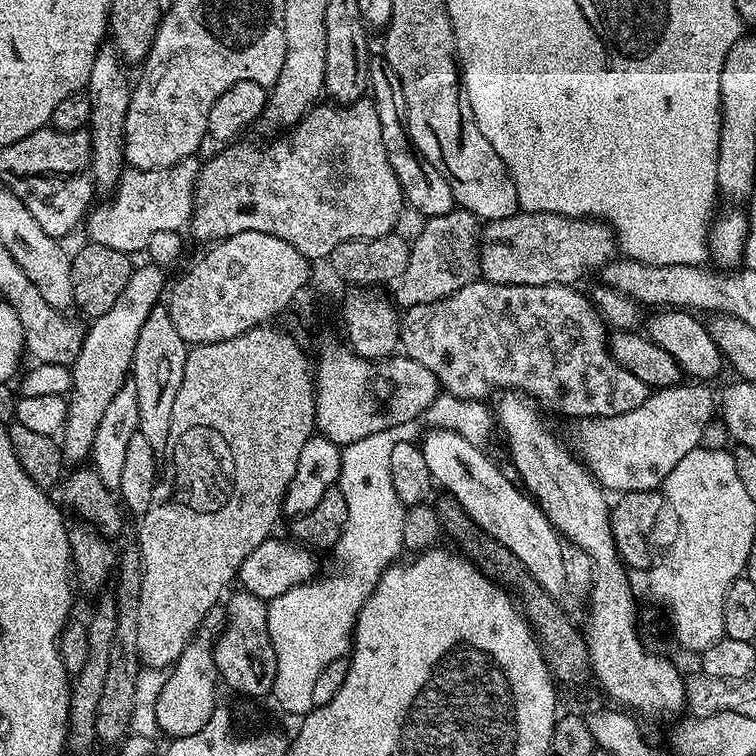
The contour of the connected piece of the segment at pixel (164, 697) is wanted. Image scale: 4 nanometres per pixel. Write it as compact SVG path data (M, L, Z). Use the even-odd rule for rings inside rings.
M217 606L207 612L206 618L199 626L196 635L187 644L176 663L169 669L165 677L162 693L158 696L155 707L159 728L163 735L171 739L189 737L206 726L210 714L217 705L216 684L218 688L219 672L213 658L212 645L216 637L223 631L227 613L223 607Z

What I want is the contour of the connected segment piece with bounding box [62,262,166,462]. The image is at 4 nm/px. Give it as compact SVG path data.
M145 262L141 268L140 265L133 267L130 282L126 282L122 294L118 294L118 302L114 302L114 306L110 306L106 314L95 317L89 323L92 325L87 325L82 346L70 365L72 391L68 400L68 417L62 433L65 461L84 462L91 457L94 434L98 434L98 422L102 422L102 414L106 414L106 406L110 406L114 394L118 394L118 390L129 379L134 346L138 346L138 334L142 334L142 325L150 316L150 310L158 307L165 295L164 276L165 269L159 264Z

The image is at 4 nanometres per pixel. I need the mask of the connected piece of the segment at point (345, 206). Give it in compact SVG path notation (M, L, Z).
M371 99L355 100L347 106L337 106L335 103L317 103L308 111L301 120L291 129L289 136L280 136L260 156L260 148L256 144L240 144L232 142L221 150L217 156L206 159L200 165L200 172L196 175L196 195L193 196L193 208L190 221L192 236L196 240L208 240L207 242L219 242L227 236L233 236L239 232L265 232L274 234L290 246L299 250L309 262L316 262L323 258L331 257L334 246L338 246L347 240L369 240L379 236L387 236L393 231L392 228L400 220L400 211L405 211L406 201L404 190L400 185L386 152L386 146L382 144L382 122L379 121L378 110Z

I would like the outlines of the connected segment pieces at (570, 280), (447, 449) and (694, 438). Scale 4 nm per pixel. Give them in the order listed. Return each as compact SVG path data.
M518 210L510 218L493 220L483 229L480 242L480 276L491 284L575 285L587 272L595 273L618 256L618 237L610 224L582 216Z
M433 428L423 433L419 441L433 481L445 488L447 495L462 506L462 510L486 536L510 550L527 569L529 577L549 592L556 603L569 614L585 607L592 590L594 565L579 548L566 547L565 541L546 518L536 501L517 481L506 478L503 467L495 464L485 449L473 446L454 434L454 430Z
M681 382L672 388L655 389L634 410L617 416L601 416L599 418L580 418L572 428L571 447L575 455L582 458L585 468L591 472L596 483L609 493L650 492L659 489L664 479L690 454L690 450L701 447L709 424L713 423L716 412L716 396L709 385L704 382Z

